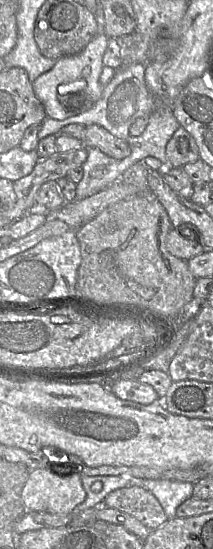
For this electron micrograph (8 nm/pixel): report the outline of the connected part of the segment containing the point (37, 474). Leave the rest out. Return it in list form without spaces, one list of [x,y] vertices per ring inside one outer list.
[[[52,467],[31,470],[22,490],[26,511],[74,514],[85,498],[81,473],[61,476]]]

